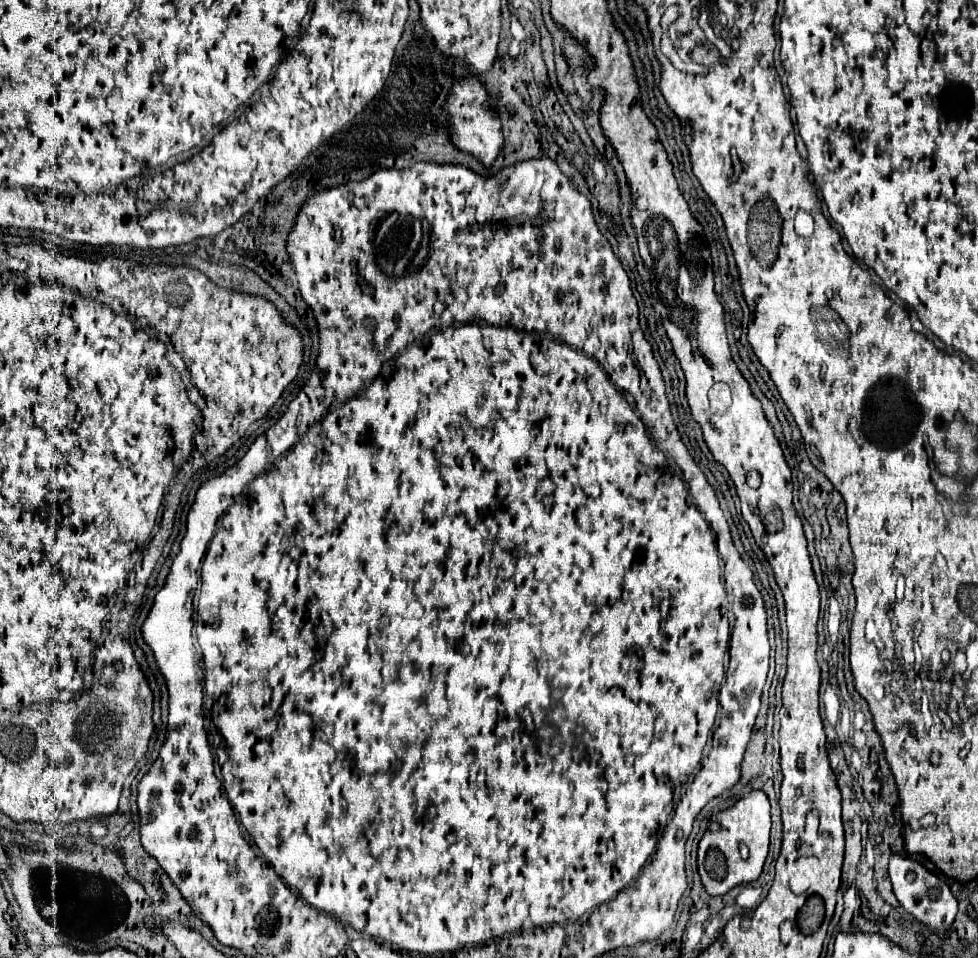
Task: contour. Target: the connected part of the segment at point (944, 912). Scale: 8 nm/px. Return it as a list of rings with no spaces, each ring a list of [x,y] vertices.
[[[892,854],[890,856],[890,864],[888,864],[888,876],[890,882],[894,886],[894,894],[900,902],[900,906],[910,912],[914,918],[918,918],[920,922],[932,926],[932,928],[948,928],[954,922],[954,916],[958,912],[958,902],[952,896],[950,888],[932,872],[928,872],[920,862],[900,856],[900,854]]]

